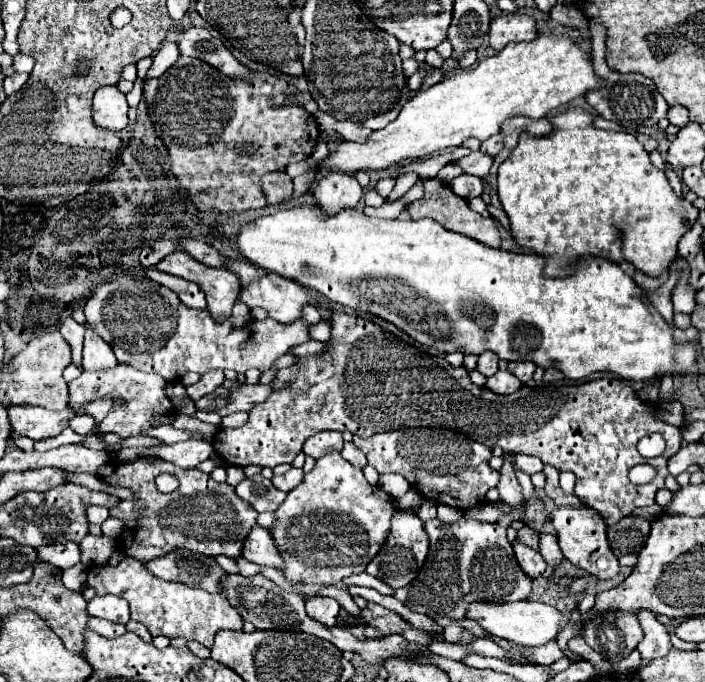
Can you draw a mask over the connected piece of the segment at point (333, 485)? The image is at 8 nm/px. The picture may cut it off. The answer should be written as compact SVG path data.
M339 452L327 454L315 462L315 468L305 474L303 482L293 488L285 502L275 510L275 526L269 530L271 538L281 552L285 566L281 568L285 580L289 584L317 584L317 586L333 586L351 574L359 574L365 570L365 564L373 560L379 552L385 536L389 532L389 520L397 510L395 500L383 492L379 486L371 486L363 472L351 466L341 458Z

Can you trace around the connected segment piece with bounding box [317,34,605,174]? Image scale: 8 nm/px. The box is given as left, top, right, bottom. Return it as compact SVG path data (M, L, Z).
M547 34L547 36L539 36L537 40L531 40L531 42L511 42L499 54L481 60L473 70L449 74L443 82L439 82L423 92L417 92L403 106L403 110L399 112L399 116L393 122L389 122L381 130L375 130L369 136L367 144L341 142L337 146L337 150L331 152L319 164L321 170L317 174L325 174L325 168L327 168L327 172L343 172L343 174L357 174L359 170L381 172L381 170L385 170L397 162L403 162L403 160L417 160L427 154L451 148L451 146L461 146L461 142L465 138L487 140L487 138L499 134L501 122L507 120L509 116L523 114L523 116L537 120L537 118L547 116L551 110L565 106L573 98L585 96L587 92L593 92L593 90L601 90L603 86L605 86L605 80L595 74L591 54L567 36Z

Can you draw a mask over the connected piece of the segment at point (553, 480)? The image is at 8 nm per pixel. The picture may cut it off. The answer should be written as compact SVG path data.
M545 466L543 474L547 476L547 484L545 484L545 494L559 506L567 504L567 506L579 506L581 502L577 500L577 496L567 496L561 486L559 486L559 470L555 470L553 466Z

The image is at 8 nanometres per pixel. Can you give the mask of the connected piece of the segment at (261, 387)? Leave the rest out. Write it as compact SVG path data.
M241 384L235 390L227 390L223 386L219 386L215 392L197 400L195 406L201 410L217 412L221 416L227 416L233 412L249 412L259 402L265 402L269 398L269 394L273 394L273 390L275 388L271 384L255 384L255 386Z

